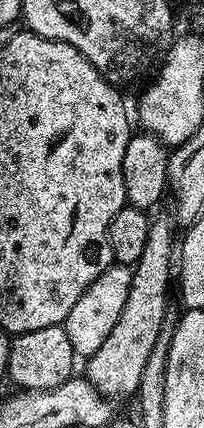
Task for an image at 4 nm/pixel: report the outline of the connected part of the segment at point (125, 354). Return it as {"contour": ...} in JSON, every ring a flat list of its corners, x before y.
{"contour":[[156,213,151,218,149,224,149,240,145,240,145,252,141,252,141,260,137,260,133,267,131,283,129,284,129,296,125,296,125,308,121,308,121,316,117,324,113,324,113,332,109,332,109,337,100,342,97,352,93,352,86,359,87,371,85,377,87,381,101,392,104,398,116,400,115,398,128,398,134,395,136,388,141,384,141,372,145,367,145,362,149,360,149,352,152,351,158,334,165,327,164,320,167,316,167,289,173,286,173,254,171,249,176,249,177,234,175,238,175,222,167,214]]}

